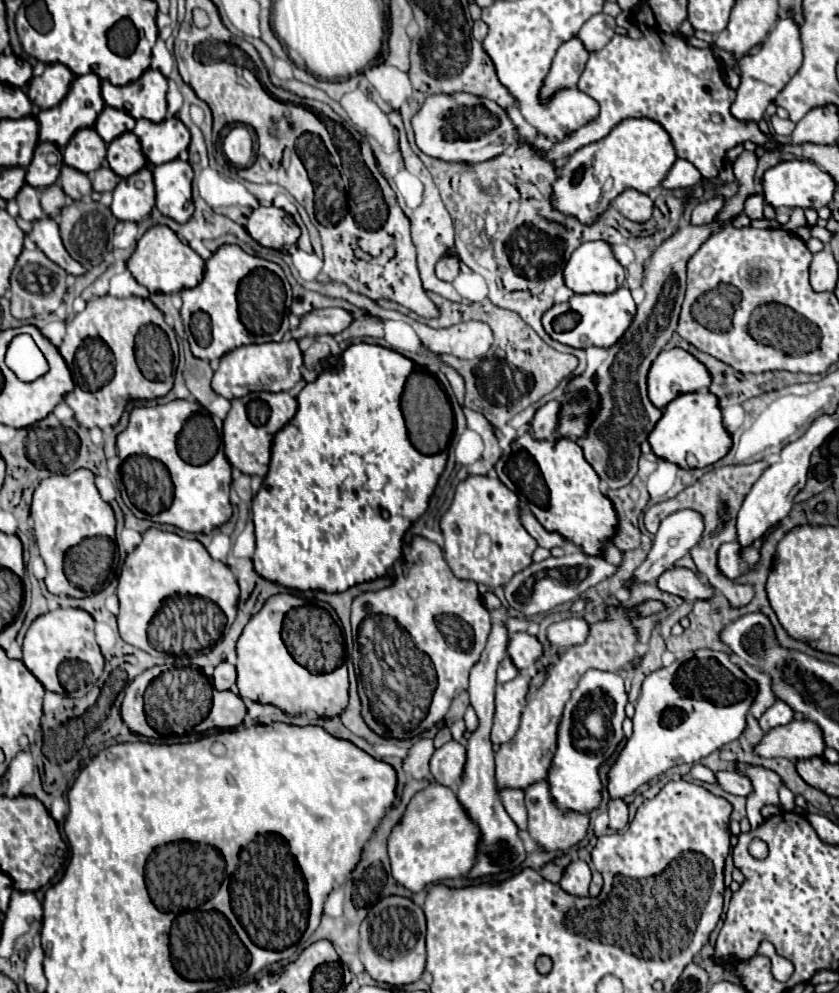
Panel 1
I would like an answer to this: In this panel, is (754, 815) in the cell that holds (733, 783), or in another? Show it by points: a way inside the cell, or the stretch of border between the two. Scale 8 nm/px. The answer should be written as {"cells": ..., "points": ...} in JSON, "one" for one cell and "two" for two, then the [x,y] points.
{"cells":"two","points":[[731,769],[736,774],[745,776],[750,780],[752,791],[747,797]]}

